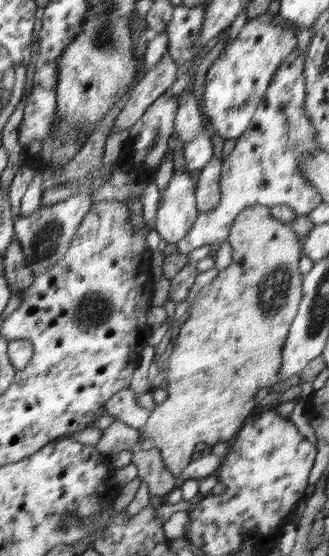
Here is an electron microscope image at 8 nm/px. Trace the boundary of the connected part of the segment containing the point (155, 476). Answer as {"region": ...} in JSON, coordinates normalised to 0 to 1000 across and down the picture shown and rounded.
{"region":[[[477,806],[410,811],[401,833],[419,844],[416,860],[447,867],[456,890],[511,890],[526,881],[535,856],[505,845]]]}

